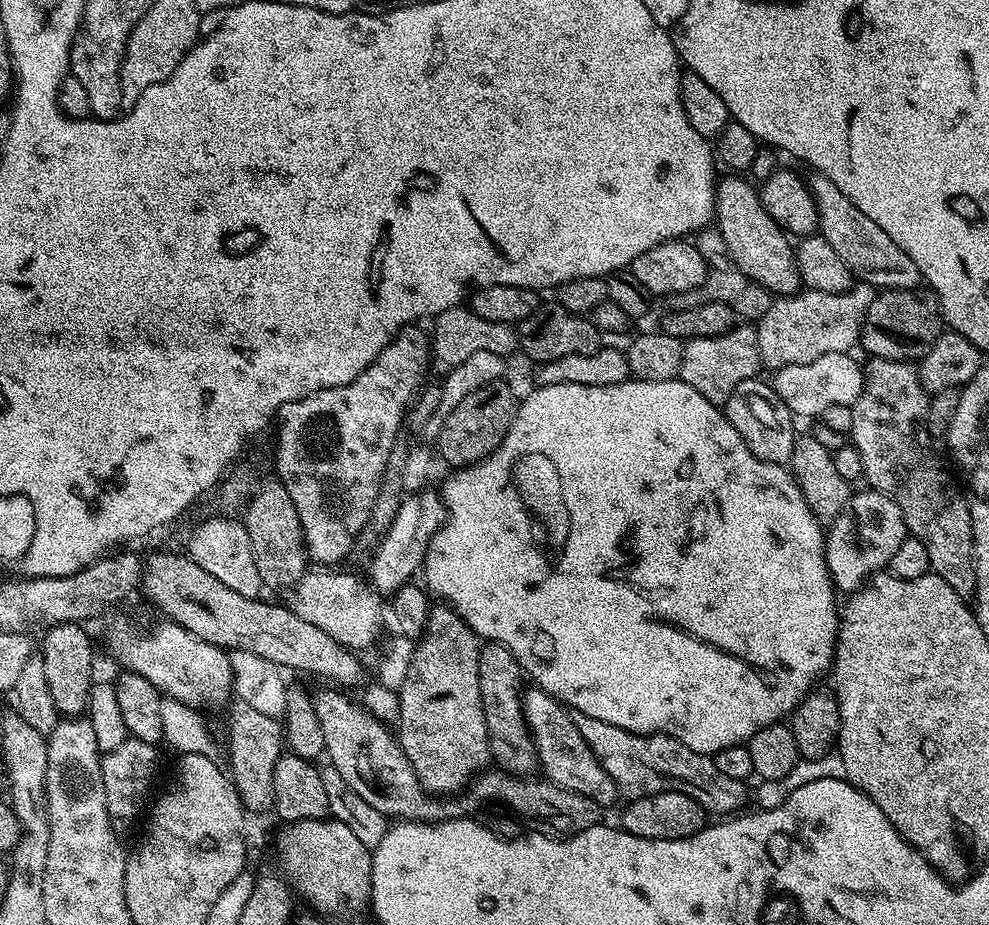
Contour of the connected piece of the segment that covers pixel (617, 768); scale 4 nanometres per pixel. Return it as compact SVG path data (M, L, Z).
M577 715L575 722L582 738L586 738L590 750L598 758L598 762L606 770L606 774L610 774L610 778L616 784L617 793L621 797L636 800L639 796L649 796L655 792L685 792L687 796L694 798L704 807L705 813L717 812L720 815L717 817L720 818L739 813L743 809L740 807L747 802L748 798L750 800L749 785L745 781L722 774L722 770L718 770L718 766L714 766L711 755L690 750L690 746L686 746L681 740L663 734L631 732L589 716Z

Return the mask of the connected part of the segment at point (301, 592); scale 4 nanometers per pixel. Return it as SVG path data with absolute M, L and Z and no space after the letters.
M340 570L316 571L320 572L306 571L304 576L297 581L295 587L287 593L287 596L289 595L288 600L286 599L287 607L291 608L294 614L298 614L298 618L310 622L310 626L318 626L318 630L326 630L326 634L330 634L345 648L361 650L360 648L370 647L380 632L379 598L381 599L381 597L367 583L365 583L366 585L360 584L359 580L348 572L336 572Z

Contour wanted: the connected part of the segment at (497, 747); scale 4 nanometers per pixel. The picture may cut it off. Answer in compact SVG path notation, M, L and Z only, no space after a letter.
M487 641L480 649L479 689L487 718L488 738L491 742L493 763L504 772L517 777L533 775L537 769L535 741L525 722L522 678L524 671L504 644Z

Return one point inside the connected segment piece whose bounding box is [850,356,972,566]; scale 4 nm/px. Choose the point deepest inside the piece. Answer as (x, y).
(888, 418)

